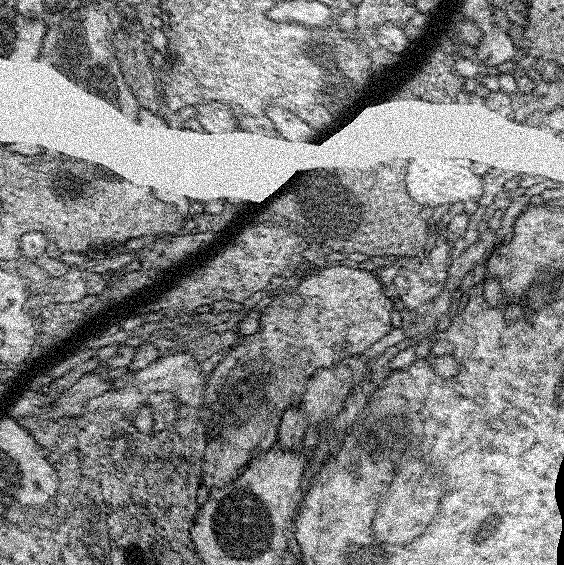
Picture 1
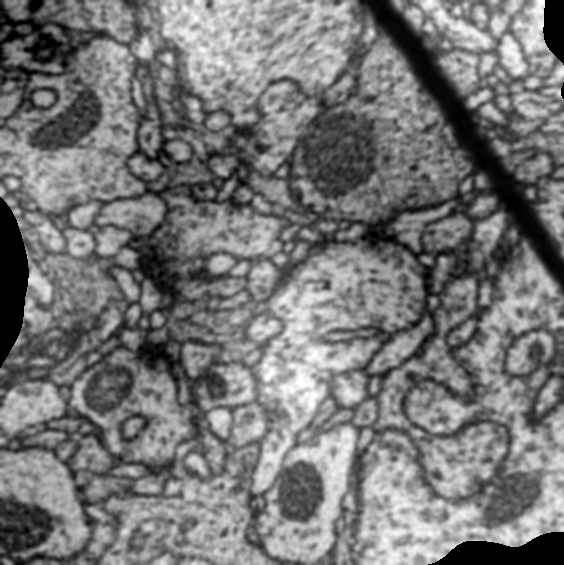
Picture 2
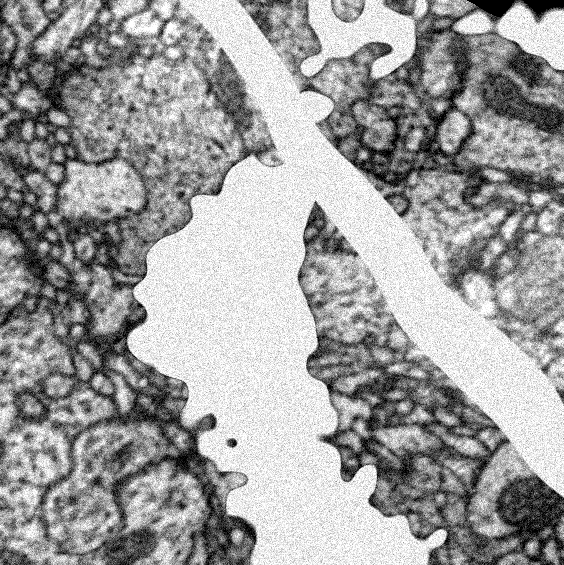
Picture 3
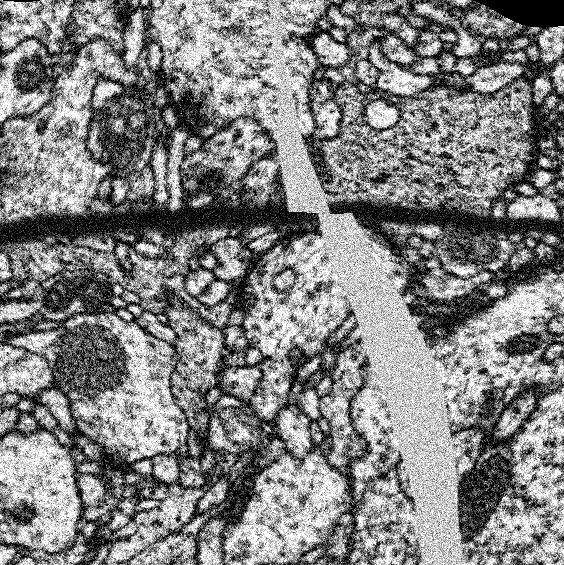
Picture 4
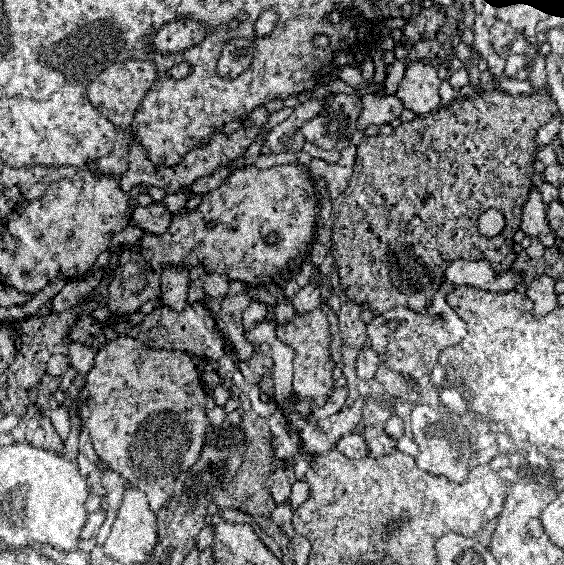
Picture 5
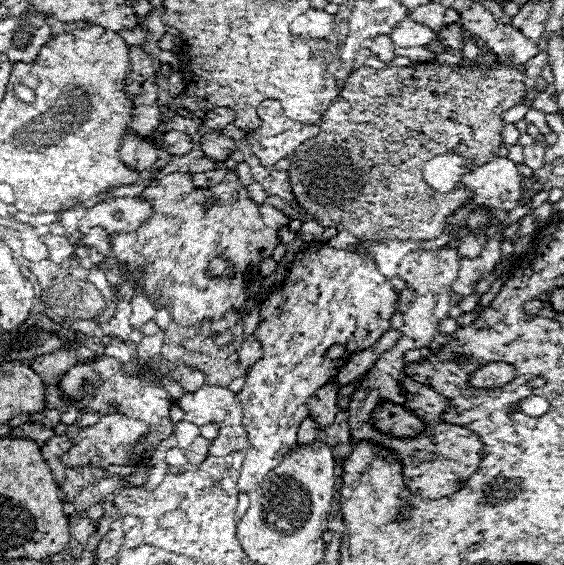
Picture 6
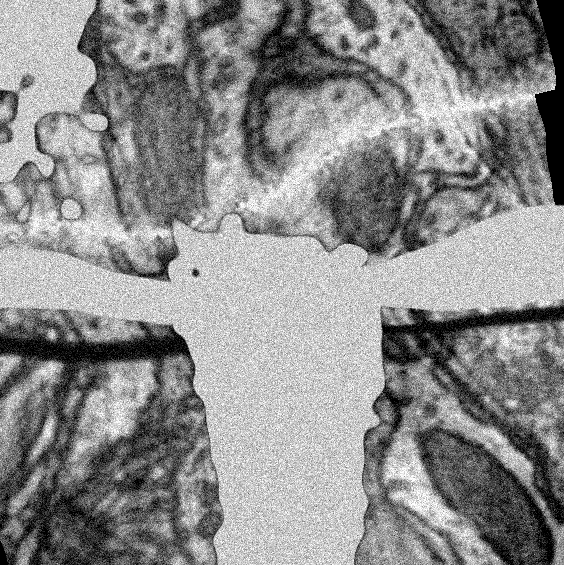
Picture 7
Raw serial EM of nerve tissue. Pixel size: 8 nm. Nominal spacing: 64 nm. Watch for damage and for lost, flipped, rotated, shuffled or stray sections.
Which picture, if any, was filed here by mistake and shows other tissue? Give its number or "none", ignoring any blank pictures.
7

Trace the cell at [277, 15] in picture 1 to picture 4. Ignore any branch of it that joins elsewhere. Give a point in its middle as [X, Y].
[332, 53]

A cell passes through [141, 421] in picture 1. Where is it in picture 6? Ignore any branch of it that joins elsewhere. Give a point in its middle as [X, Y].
[176, 457]

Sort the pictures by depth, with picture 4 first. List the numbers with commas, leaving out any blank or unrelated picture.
4, 5, 2, 6, 3, 1

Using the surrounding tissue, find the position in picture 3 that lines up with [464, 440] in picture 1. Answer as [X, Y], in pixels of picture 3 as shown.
[29, 468]

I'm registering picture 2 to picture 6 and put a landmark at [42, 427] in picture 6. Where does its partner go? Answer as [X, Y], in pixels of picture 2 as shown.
[58, 433]

